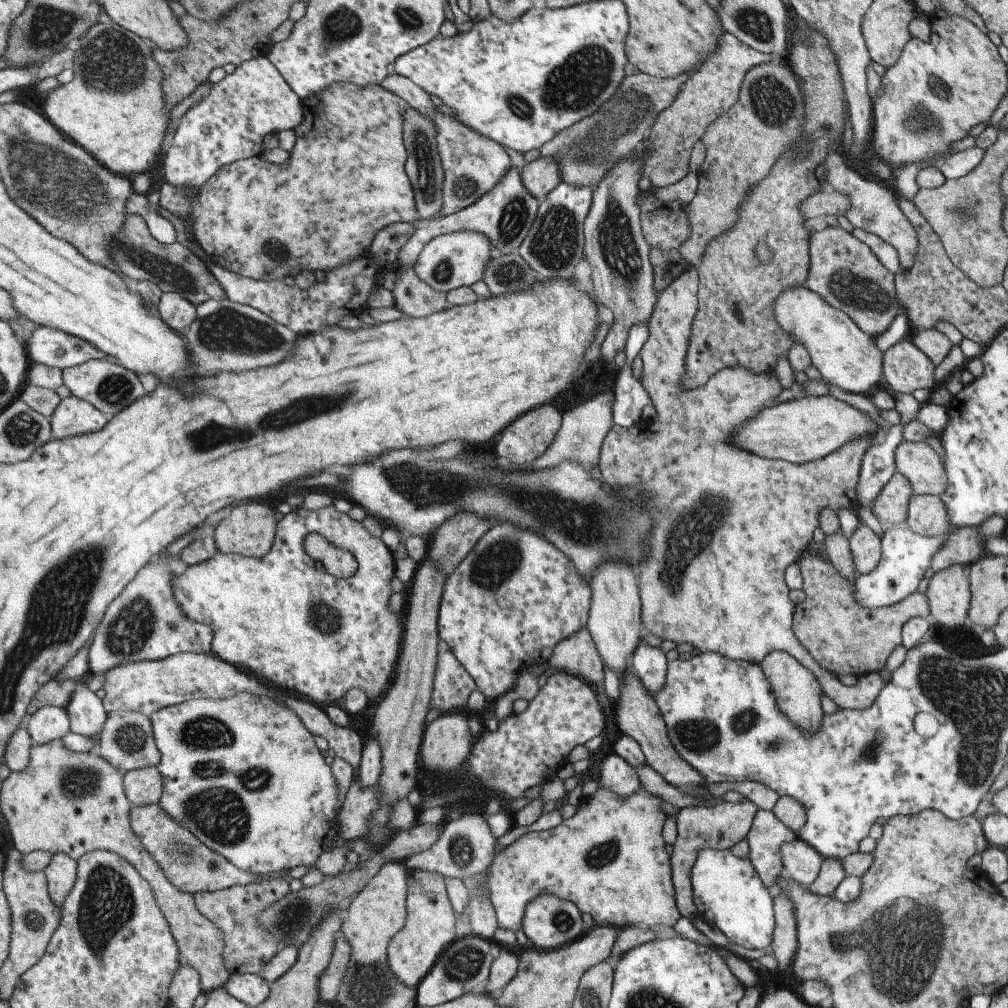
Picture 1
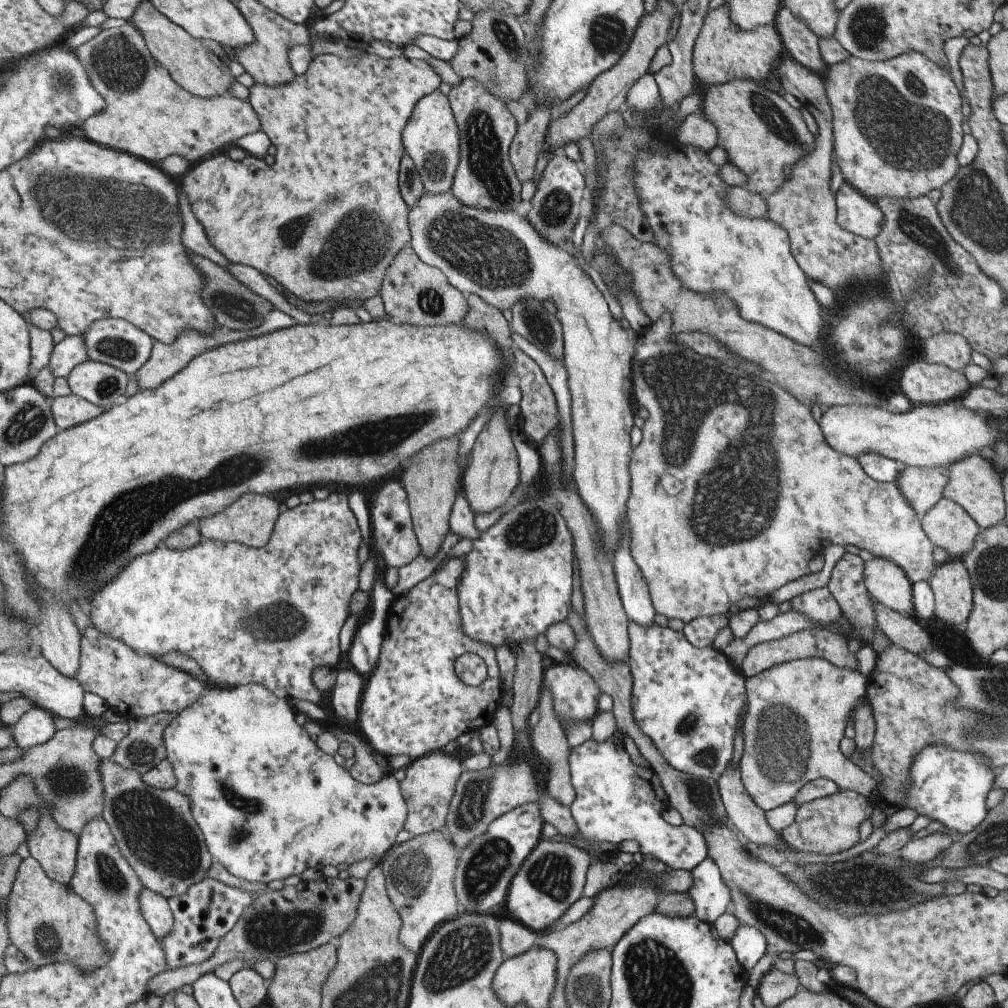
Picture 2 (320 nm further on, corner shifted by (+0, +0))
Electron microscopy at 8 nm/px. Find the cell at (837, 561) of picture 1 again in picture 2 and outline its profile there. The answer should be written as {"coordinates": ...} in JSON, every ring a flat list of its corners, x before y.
{"coordinates":[[870,598,880,631,893,644,914,655,931,650,931,641,923,624,915,618,890,611]]}

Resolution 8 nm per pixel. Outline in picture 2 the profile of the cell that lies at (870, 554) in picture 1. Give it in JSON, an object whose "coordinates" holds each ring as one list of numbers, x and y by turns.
{"coordinates":[[874,557,864,561,863,582,873,601,890,611,913,617,912,585,891,561]]}

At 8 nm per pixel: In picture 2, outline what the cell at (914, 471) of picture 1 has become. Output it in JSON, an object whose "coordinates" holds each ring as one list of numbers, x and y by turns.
{"coordinates":[[973,453,945,468,948,478,942,496,956,502,975,521,980,529,1004,522,1004,498,1001,484,1002,475,989,462,985,454]]}

